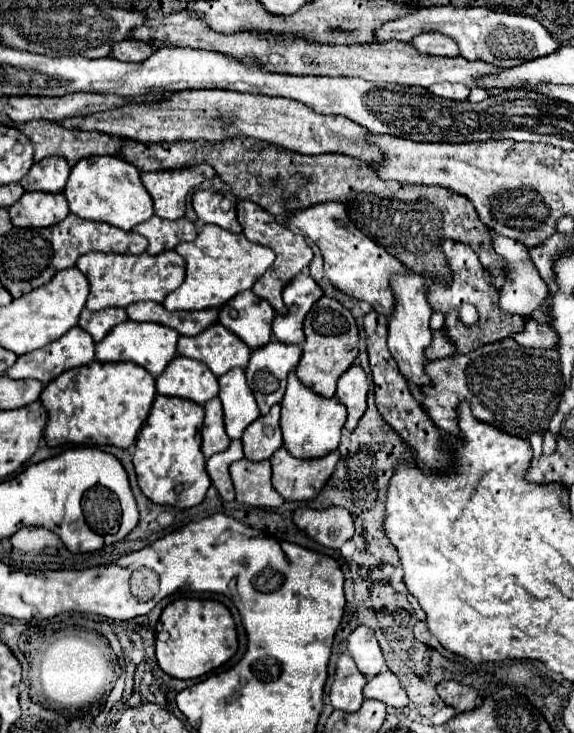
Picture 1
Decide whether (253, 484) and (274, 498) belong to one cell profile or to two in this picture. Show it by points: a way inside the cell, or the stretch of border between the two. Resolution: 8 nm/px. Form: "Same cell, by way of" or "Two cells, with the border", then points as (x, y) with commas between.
Same cell, by way of (264, 491)

